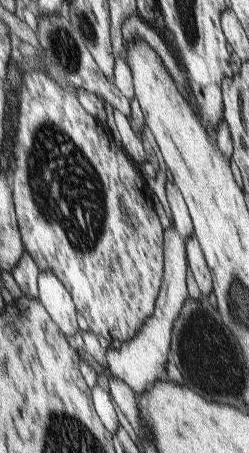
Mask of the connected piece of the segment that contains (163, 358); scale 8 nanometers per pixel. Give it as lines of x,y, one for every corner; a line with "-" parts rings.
166,181
166,195
171,209
171,229
165,229
165,273
161,291
157,296
157,303
153,315
145,320
137,335
128,342
123,342
119,349
110,346
106,351
107,367
103,369
89,353
81,351
81,361
86,361
97,375
104,374
107,379
121,379
135,391
137,396
142,396
153,383
167,379
167,362
171,359
171,335
173,335
173,323
179,319
179,313
183,309
183,303
189,298
187,291
187,257
185,243
194,235
194,225
183,199
181,191
177,189
175,182

